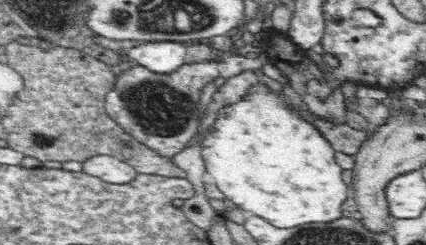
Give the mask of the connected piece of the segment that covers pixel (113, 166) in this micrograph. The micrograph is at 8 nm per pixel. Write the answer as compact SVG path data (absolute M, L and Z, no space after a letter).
M106 155L89 158L82 163L82 170L111 184L127 184L137 178L138 172L129 163Z

